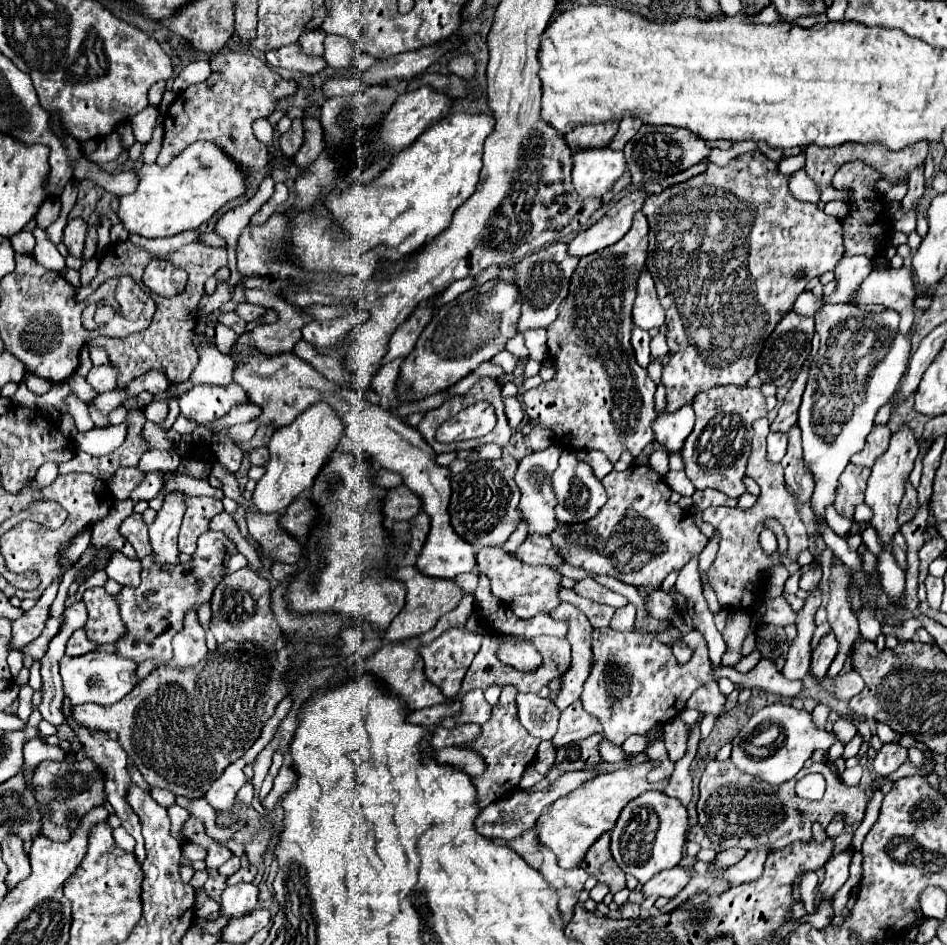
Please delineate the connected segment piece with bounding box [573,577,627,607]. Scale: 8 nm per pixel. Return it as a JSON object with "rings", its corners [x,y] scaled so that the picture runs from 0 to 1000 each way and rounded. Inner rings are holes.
{"rings":[[[618,611],[618,613],[609,613],[607,619],[605,619],[605,625],[614,632],[620,632],[620,634],[626,634],[630,638],[639,638],[639,640],[645,640],[645,642],[658,642],[662,640],[662,634],[658,630],[652,630],[647,628],[645,623],[633,619],[628,613],[624,611]]]}

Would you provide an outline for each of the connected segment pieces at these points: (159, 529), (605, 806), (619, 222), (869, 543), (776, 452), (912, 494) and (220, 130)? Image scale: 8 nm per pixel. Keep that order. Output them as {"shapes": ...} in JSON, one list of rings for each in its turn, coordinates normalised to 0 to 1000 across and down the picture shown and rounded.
{"shapes":[[[[183,517],[174,524],[172,537],[166,541],[164,551],[157,556],[157,568],[164,585],[164,594],[170,598],[189,596],[187,587],[187,564],[195,543],[195,522]]],[[[679,805],[679,807],[666,807],[660,814],[652,814],[645,818],[628,820],[626,824],[618,826],[618,831],[611,831],[605,835],[605,839],[599,839],[597,843],[588,846],[567,869],[569,873],[569,890],[584,898],[588,905],[588,911],[595,920],[607,917],[616,911],[620,898],[641,879],[647,877],[656,856],[677,839],[685,835],[700,837],[706,829],[706,824],[700,824],[696,829],[685,829],[683,820],[692,814],[692,805]]],[[[673,198],[671,202],[649,213],[649,217],[628,238],[607,249],[607,253],[601,257],[601,268],[607,272],[618,272],[652,257],[664,244],[668,225],[677,223],[683,206],[685,204],[681,204],[681,200]]],[[[916,558],[916,560],[911,562],[911,575],[924,588],[932,581],[932,577],[930,577],[930,572],[928,572],[928,568],[926,568],[926,562],[924,562],[922,558]]],[[[812,458],[810,462],[810,488],[825,490],[831,475],[831,458]]],[[[958,509],[958,517],[956,517],[956,524],[954,524],[954,530],[951,530],[951,534],[949,534],[949,547],[947,547],[947,551],[949,551],[949,556],[954,556],[954,553],[958,553],[958,551],[962,551],[964,547],[966,547],[966,543],[970,541],[970,530],[968,530],[968,520],[962,515],[962,511]]],[[[233,54],[223,58],[221,67],[221,84],[191,96],[174,120],[174,145],[166,172],[181,172],[181,168],[187,166],[204,149],[225,149],[227,153],[233,153],[233,158],[238,158],[238,162],[242,162],[242,166],[254,175],[254,181],[263,183],[265,187],[284,172],[282,156],[271,149],[265,130],[271,124],[284,124],[290,115],[290,107],[309,101],[314,88],[309,84],[303,86],[295,81],[284,73],[280,65],[263,58],[261,54]]]]}

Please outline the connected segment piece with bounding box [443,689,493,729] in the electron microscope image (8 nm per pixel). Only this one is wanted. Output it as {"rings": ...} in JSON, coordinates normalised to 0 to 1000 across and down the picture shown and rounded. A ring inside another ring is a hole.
{"rings":[[[504,729],[504,731],[495,731],[489,740],[489,754],[485,759],[474,759],[472,763],[468,763],[468,769],[476,771],[485,765],[506,765],[510,767],[512,763],[516,763],[516,754],[521,752],[521,746],[516,746],[510,738],[510,731]]]}

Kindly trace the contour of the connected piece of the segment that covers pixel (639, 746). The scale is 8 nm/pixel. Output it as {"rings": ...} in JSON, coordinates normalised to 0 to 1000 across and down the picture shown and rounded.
{"rings":[[[666,778],[660,786],[658,786],[658,795],[660,797],[679,797],[683,788],[683,780],[681,778]]]}

